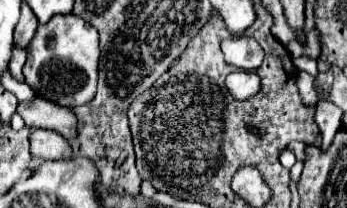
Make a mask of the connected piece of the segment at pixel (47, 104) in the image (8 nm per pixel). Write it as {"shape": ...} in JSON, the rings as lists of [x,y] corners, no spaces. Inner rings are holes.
{"shape":[[[43,97],[31,99],[31,103],[19,103],[17,113],[23,117],[27,127],[41,127],[41,129],[53,129],[67,139],[75,137],[77,119],[67,107],[59,107]]]}

